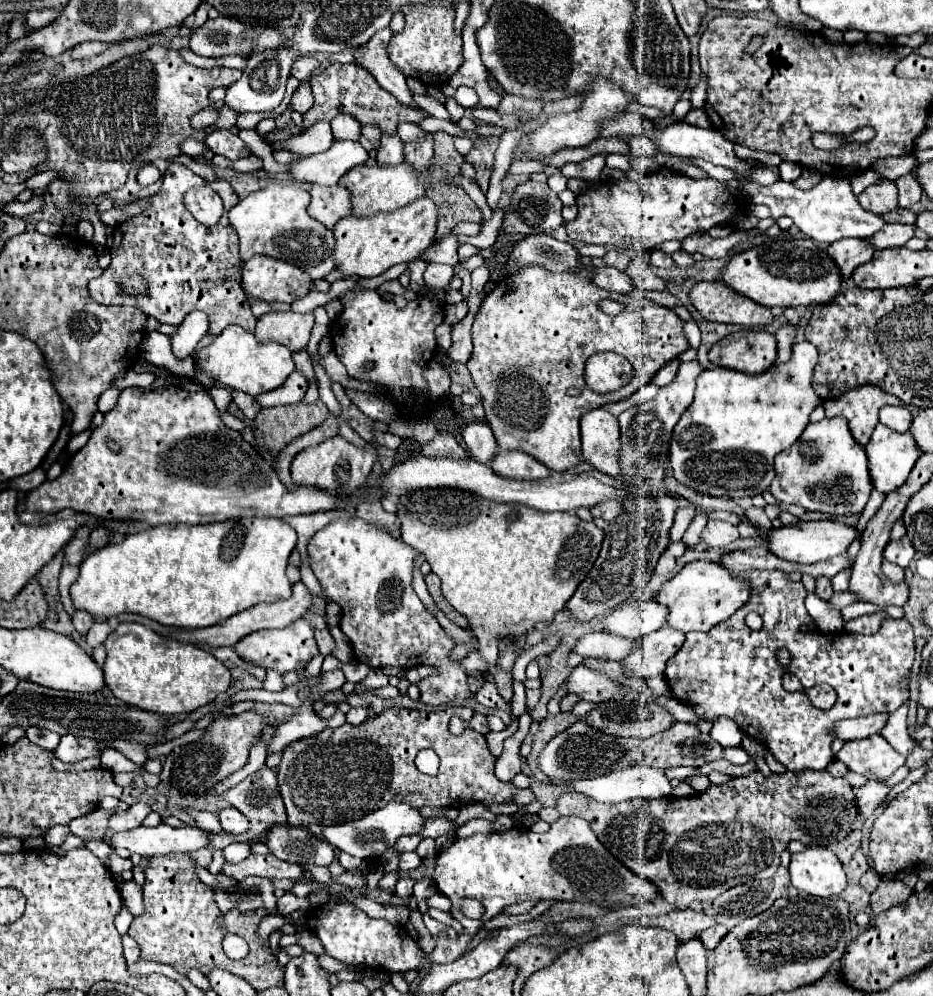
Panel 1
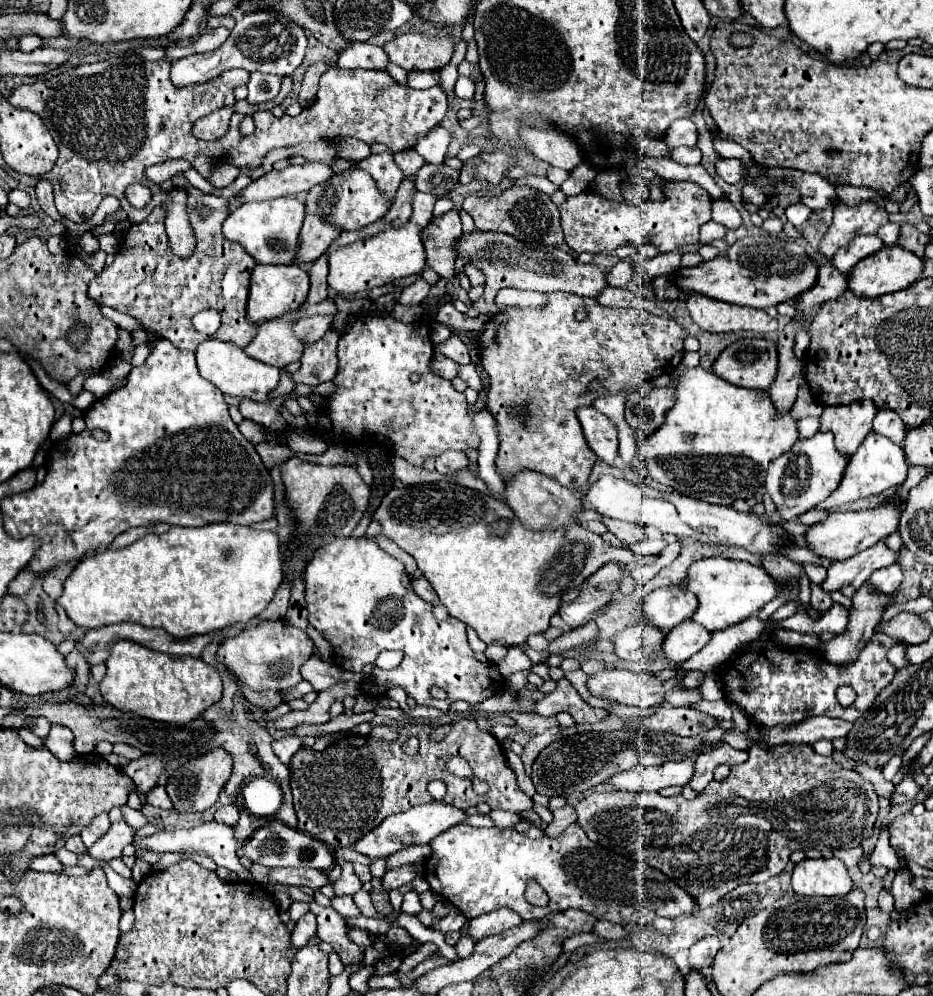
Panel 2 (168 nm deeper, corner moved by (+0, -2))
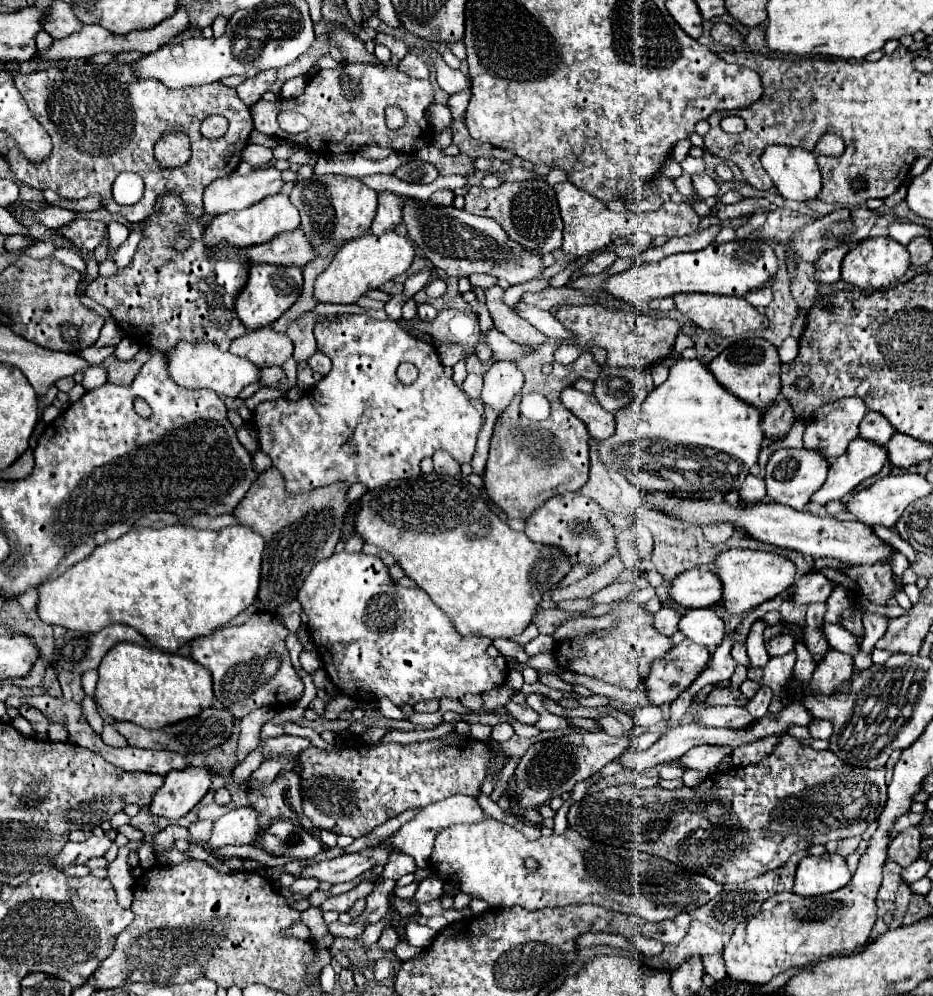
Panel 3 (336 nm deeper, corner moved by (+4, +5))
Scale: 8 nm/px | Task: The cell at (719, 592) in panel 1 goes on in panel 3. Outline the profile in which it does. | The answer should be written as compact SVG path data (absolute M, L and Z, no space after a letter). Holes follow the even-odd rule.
M726 550L714 558L714 574L722 580L722 600L720 608L726 614L746 614L762 602L782 594L792 582L796 568L790 560L754 550Z

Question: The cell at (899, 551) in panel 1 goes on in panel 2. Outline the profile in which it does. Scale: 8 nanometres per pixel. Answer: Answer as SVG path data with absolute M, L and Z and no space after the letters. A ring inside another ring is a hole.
M884 541L876 543L874 547L854 555L852 559L844 559L842 563L832 563L828 567L828 575L822 583L826 593L838 591L844 585L854 585L856 589L866 583L866 579L880 567L888 567L898 563L898 553L890 551Z

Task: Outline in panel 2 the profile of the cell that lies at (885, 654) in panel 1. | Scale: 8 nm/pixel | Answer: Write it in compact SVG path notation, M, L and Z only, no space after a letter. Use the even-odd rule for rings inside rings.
M876 633L862 649L856 663L834 667L822 657L806 661L806 651L802 649L778 649L772 639L754 641L748 651L744 651L726 671L720 673L726 687L726 699L740 705L758 727L774 727L778 723L792 725L810 715L856 721L874 705L880 689L894 679L896 667L892 667L886 659L886 653L894 643L898 641L884 633ZM840 685L850 685L856 691L856 701L850 707L842 707L836 699L836 689Z

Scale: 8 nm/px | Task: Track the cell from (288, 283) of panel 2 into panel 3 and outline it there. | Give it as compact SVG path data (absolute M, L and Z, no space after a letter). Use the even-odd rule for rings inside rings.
M254 264L246 288L240 292L236 302L236 314L248 330L262 328L278 320L300 296L302 292L302 270L298 266L274 266L274 264Z

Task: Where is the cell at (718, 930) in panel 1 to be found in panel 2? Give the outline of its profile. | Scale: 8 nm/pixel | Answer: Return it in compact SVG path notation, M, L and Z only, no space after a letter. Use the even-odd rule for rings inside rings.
M706 937L690 947L688 955L688 969L690 971L706 971L712 967L714 955L720 951L718 937Z

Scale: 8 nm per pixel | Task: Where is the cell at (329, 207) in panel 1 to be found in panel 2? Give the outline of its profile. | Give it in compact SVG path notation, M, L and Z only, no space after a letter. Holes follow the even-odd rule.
M306 215L294 263L316 261L330 247L330 243L338 239L338 235L340 235L340 229L324 223L316 215Z

